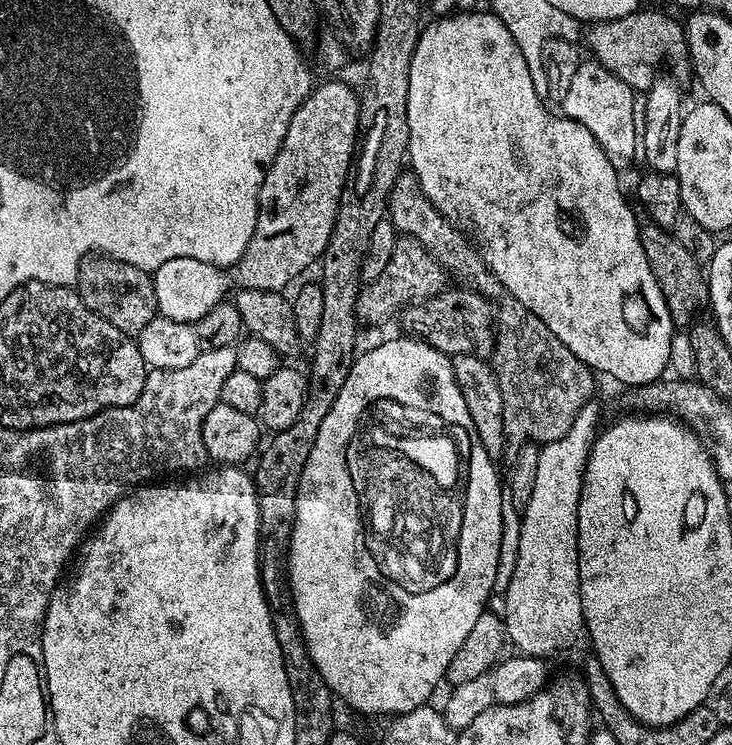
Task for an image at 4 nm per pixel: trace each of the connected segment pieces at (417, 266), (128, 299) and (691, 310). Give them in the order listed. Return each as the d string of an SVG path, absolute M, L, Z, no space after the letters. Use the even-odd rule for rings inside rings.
M400 236L394 246L394 254L390 254L390 262L386 262L386 270L361 287L356 299L356 319L361 325L384 324L395 312L403 313L409 306L445 291L444 279L443 266L424 249L422 242Z
M103 254L85 256L80 261L74 288L91 312L110 322L110 326L118 326L122 334L133 338L139 337L140 332L146 330L146 326L158 315L152 272L147 268L130 266L130 262L115 260L113 256Z
M641 223L640 241L656 274L656 281L666 298L673 321L682 326L691 325L699 317L696 315L703 308L705 311L710 304L710 284L706 279L705 269L694 257L686 254L682 242L678 242L671 231L659 228L654 223Z

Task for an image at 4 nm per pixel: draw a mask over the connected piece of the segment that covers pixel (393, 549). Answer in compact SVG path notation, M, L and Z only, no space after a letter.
M407 338L407 339L408 339L408 340L388 340L388 341L386 341L386 342L385 342L385 344L380 344L380 345L378 345L378 346L377 346L377 348L372 348L372 349L370 349L370 350L369 350L369 352L364 352L364 351L361 351L361 352L360 352L360 353L359 353L359 355L357 355L357 357L356 357L356 359L355 359L355 360L353 360L353 362L352 362L352 369L351 369L351 370L350 370L350 374L349 374L349 375L348 375L348 377L347 377L347 378L346 378L346 382L345 382L345 383L344 383L344 384L343 384L343 385L342 385L342 387L340 387L340 393L339 393L339 394L338 394L338 398L337 398L337 399L336 399L336 401L335 401L335 402L334 402L334 406L333 406L333 407L332 407L332 409L331 409L331 410L330 410L330 414L326 414L326 418L322 418L322 426L321 426L321 427L320 427L320 429L319 429L319 430L318 430L318 438L314 438L314 450L310 450L310 454L309 454L309 455L308 455L308 457L307 457L307 458L306 458L306 466L305 466L305 467L304 467L304 469L303 469L303 470L302 470L302 478L301 478L301 479L300 479L300 485L299 485L299 486L298 486L298 498L297 498L297 499L296 499L296 513L295 513L295 514L294 514L294 526L293 526L293 527L292 527L292 539L291 539L291 541L290 541L290 551L289 551L289 554L288 554L288 586L289 586L289 588L291 588L291 589L292 589L292 606L293 606L293 608L295 608L295 610L296 610L296 617L297 617L297 618L298 618L298 622L299 622L299 623L300 623L300 629L301 629L301 630L302 630L302 634L303 634L303 635L304 635L304 644L305 644L305 645L306 645L306 646L307 646L307 648L308 648L308 657L309 657L309 658L311 658L311 659L312 659L312 664L313 664L313 666L315 666L315 668L316 668L316 669L317 669L317 670L318 670L318 674L322 674L322 678L323 678L323 679L324 679L324 681L325 681L325 682L326 682L326 686L327 686L327 687L328 687L328 689L329 689L329 690L330 690L330 691L332 691L332 695L333 695L333 697L336 697L336 698L339 698L339 699L340 699L340 696L341 696L341 698L342 698L342 699L344 699L344 700L345 700L345 702L346 702L346 703L348 703L348 704L349 704L349 706L350 706L350 707L352 707L352 708L353 708L353 710L354 710L354 711L356 711L356 712L365 712L365 714L366 714L366 715L368 715L368 716L388 716L388 717L387 717L387 718L395 718L395 717L398 717L398 716L401 716L401 714L402 714L402 713L404 713L404 712L409 712L409 711L410 711L410 710L414 710L414 709L415 709L415 708L423 708L423 707L425 707L425 705L427 705L427 704L428 704L428 703L429 703L429 701L431 701L431 700L428 700L428 699L430 699L430 698L431 698L431 696L432 696L432 695L434 695L434 694L435 694L435 692L436 692L436 687L438 687L438 686L439 686L439 684L442 684L442 681L443 681L443 680L444 680L444 675L445 675L445 674L446 674L446 670L447 670L447 669L448 669L448 667L449 667L449 666L450 666L450 661L452 661L452 659L453 659L453 658L454 658L454 654L458 654L458 646L462 646L462 642L466 642L466 634L470 634L470 629L471 629L471 628L473 628L473 626L474 626L474 622L478 622L478 618L479 618L479 617L480 617L480 615L482 615L482 614L483 614L483 612L484 612L484 611L486 611L486 609L487 609L487 608L488 608L488 607L489 607L489 604L488 604L488 599L490 599L490 598L491 598L491 596L492 596L492 587L494 587L494 586L495 586L495 584L496 584L496 575L498 575L498 574L499 574L499 572L500 572L500 547L502 547L502 546L503 546L503 544L504 544L504 504L505 504L505 508L506 508L506 496L505 496L505 493L504 493L504 492L503 492L503 491L502 491L502 476L501 476L501 473L500 473L500 476L499 476L499 474L498 474L498 473L496 473L496 468L495 468L495 466L494 466L494 465L492 465L492 460L493 460L493 457L492 457L492 456L491 456L491 455L490 455L490 454L489 454L489 452L488 452L488 451L486 451L486 450L485 450L485 449L484 449L484 447L483 447L483 446L482 446L482 442L481 442L481 441L480 441L480 439L479 439L479 438L478 438L478 430L477 430L477 429L476 429L476 427L475 427L475 426L474 426L474 418L470 418L470 410L466 410L466 398L462 398L462 390L458 390L458 382L457 382L457 381L456 381L456 379L455 379L455 378L454 378L454 370L453 370L453 369L452 369L452 360L451 360L451 359L449 359L449 357L447 357L447 356L445 356L445 355L444 355L444 353L442 353L442 352L439 352L439 350L438 350L438 349L436 349L436 348L431 348L431 346L429 346L429 345L428 345L428 344L425 344L425 343L424 343L424 341L423 341L423 340L417 340L417 339L415 339L415 338Z

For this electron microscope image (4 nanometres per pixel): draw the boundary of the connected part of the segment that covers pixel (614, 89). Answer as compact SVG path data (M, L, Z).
M584 62L566 90L562 112L574 122L586 126L586 130L598 138L613 164L623 166L638 156L638 100L632 96L635 96L634 89L614 73L607 72L595 62Z

